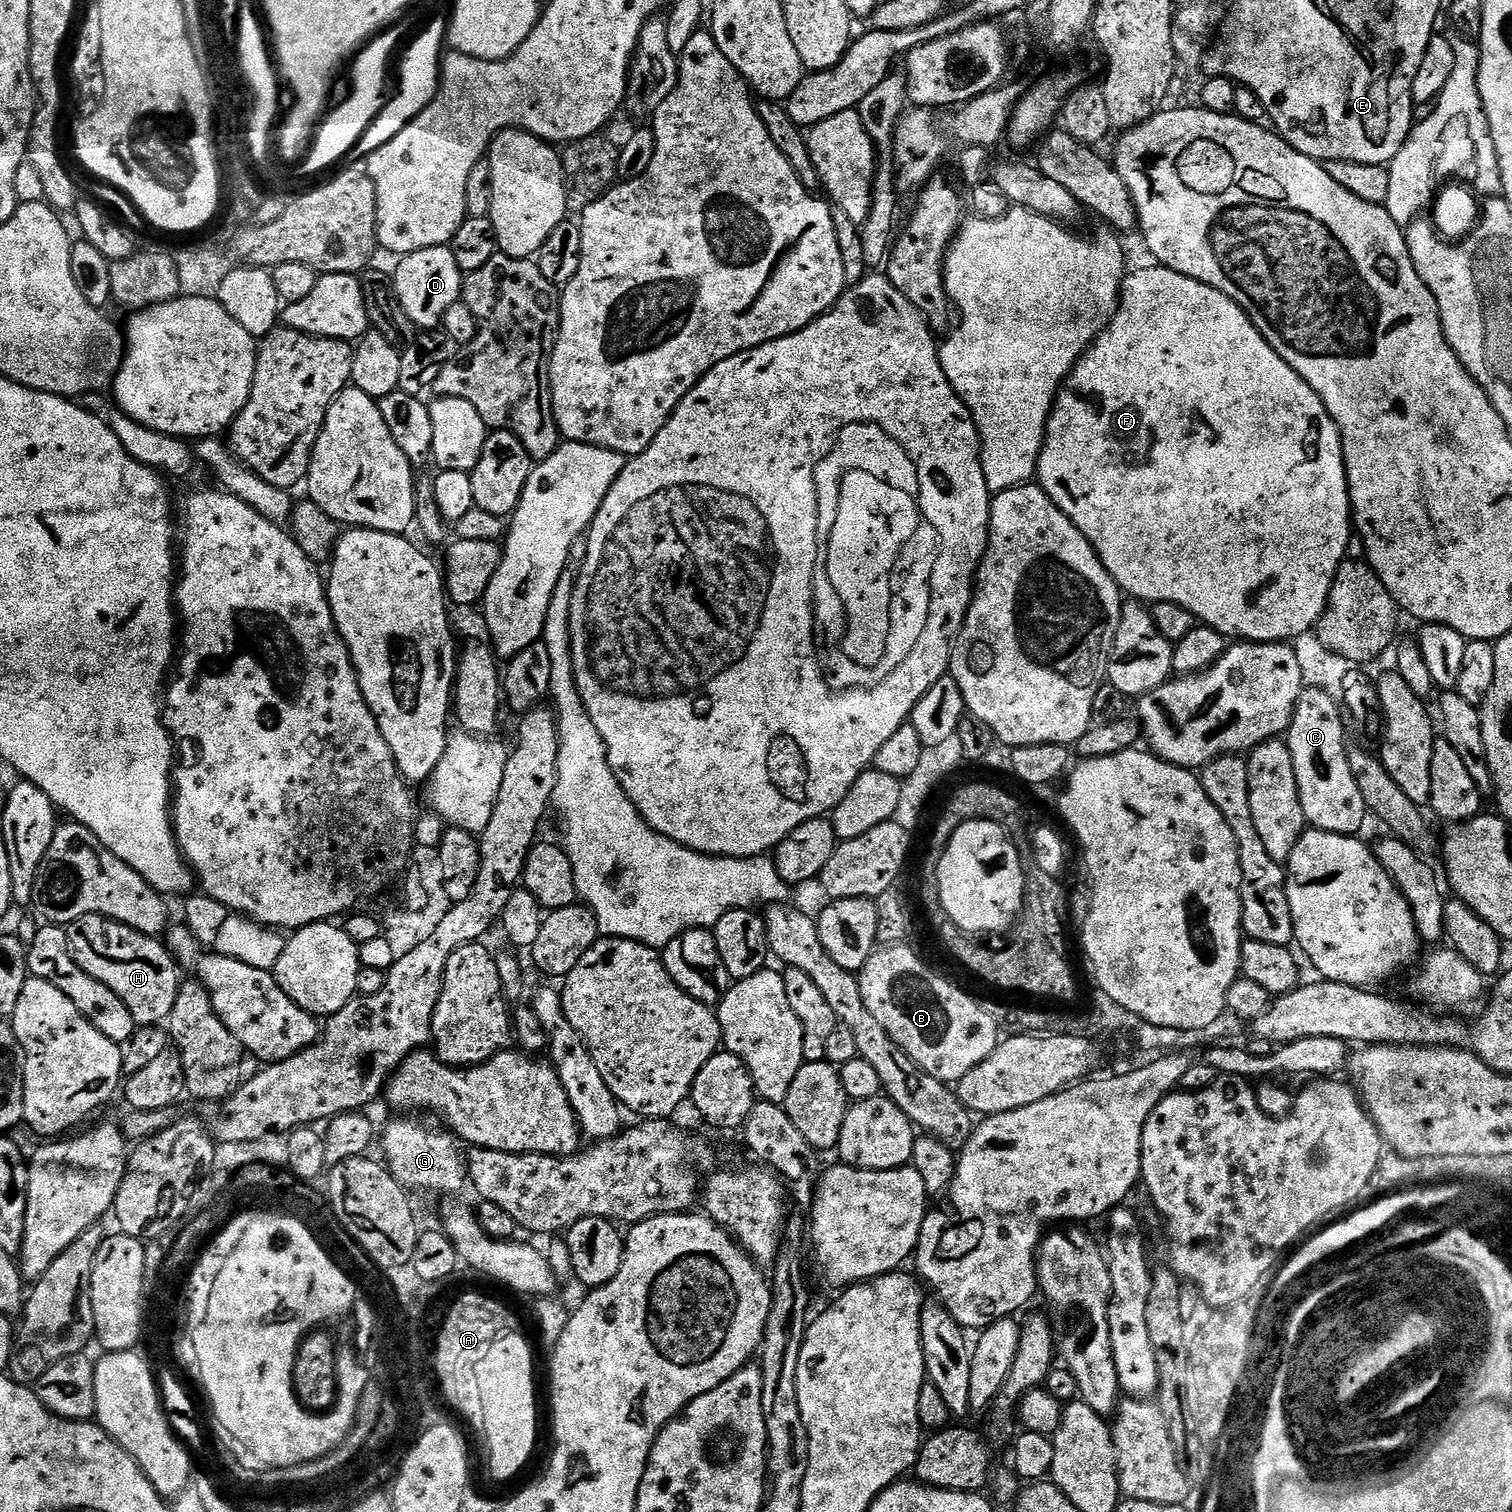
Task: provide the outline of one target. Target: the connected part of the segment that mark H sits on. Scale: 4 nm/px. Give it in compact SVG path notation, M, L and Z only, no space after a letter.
M83 916L67 925L66 931L74 962L90 978L102 982L102 986L110 986L122 998L137 1026L151 1028L167 1021L170 1010L174 1010L182 977L172 953L159 939L144 936L105 916Z

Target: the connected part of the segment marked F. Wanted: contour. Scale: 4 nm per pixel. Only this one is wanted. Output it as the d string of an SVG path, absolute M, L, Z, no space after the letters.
M1151 266L1152 268L1140 268L1137 272L1129 271L1125 275L1120 290L1120 304L1112 315L1112 320L1106 327L1104 333L1088 347L1088 351L1081 356L1080 361L1072 368L1060 391L1056 393L1056 400L1052 403L1052 412L1048 415L1048 425L1044 428L1044 445L1038 458L1035 479L1038 481L1044 493L1050 497L1069 518L1074 522L1076 529L1091 542L1100 561L1104 563L1104 569L1115 578L1117 584L1129 597L1140 602L1170 602L1190 610L1197 621L1205 628L1218 630L1218 634L1227 636L1236 642L1247 642L1249 644L1279 644L1281 642L1292 642L1295 636L1304 636L1315 629L1320 621L1324 608L1328 605L1328 595L1332 589L1332 583L1336 577L1337 570L1344 563L1348 553L1348 543L1354 540L1354 525L1352 523L1352 503L1348 497L1348 479L1344 469L1344 451L1340 445L1340 431L1336 423L1330 418L1326 406L1314 394L1314 390L1298 375L1292 367L1282 359L1277 352L1262 338L1262 334L1252 325L1252 320L1242 311L1237 304L1222 290L1214 290L1214 286L1206 286L1186 274L1178 274L1174 270L1163 266Z

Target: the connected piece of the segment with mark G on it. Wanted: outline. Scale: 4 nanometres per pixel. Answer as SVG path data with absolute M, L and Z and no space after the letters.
M396 1118L384 1128L384 1156L392 1177L409 1193L429 1192L432 1196L452 1196L466 1188L466 1156L455 1136L443 1127L431 1128L420 1118Z

